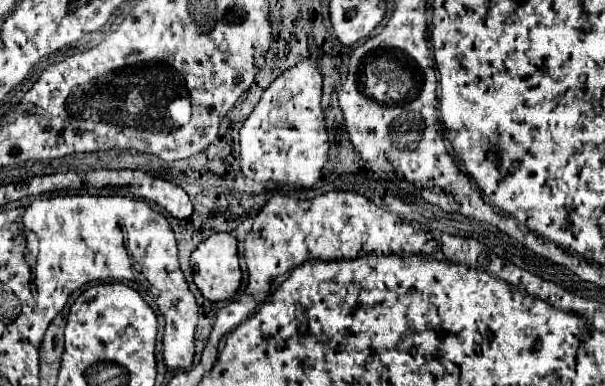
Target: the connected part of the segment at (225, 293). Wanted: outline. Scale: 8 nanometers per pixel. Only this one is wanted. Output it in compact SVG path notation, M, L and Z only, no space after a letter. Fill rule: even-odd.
M214 233L206 241L202 241L192 251L192 271L194 271L194 283L202 291L202 295L210 301L224 301L234 297L234 293L240 287L242 271L238 265L238 241L230 233Z

